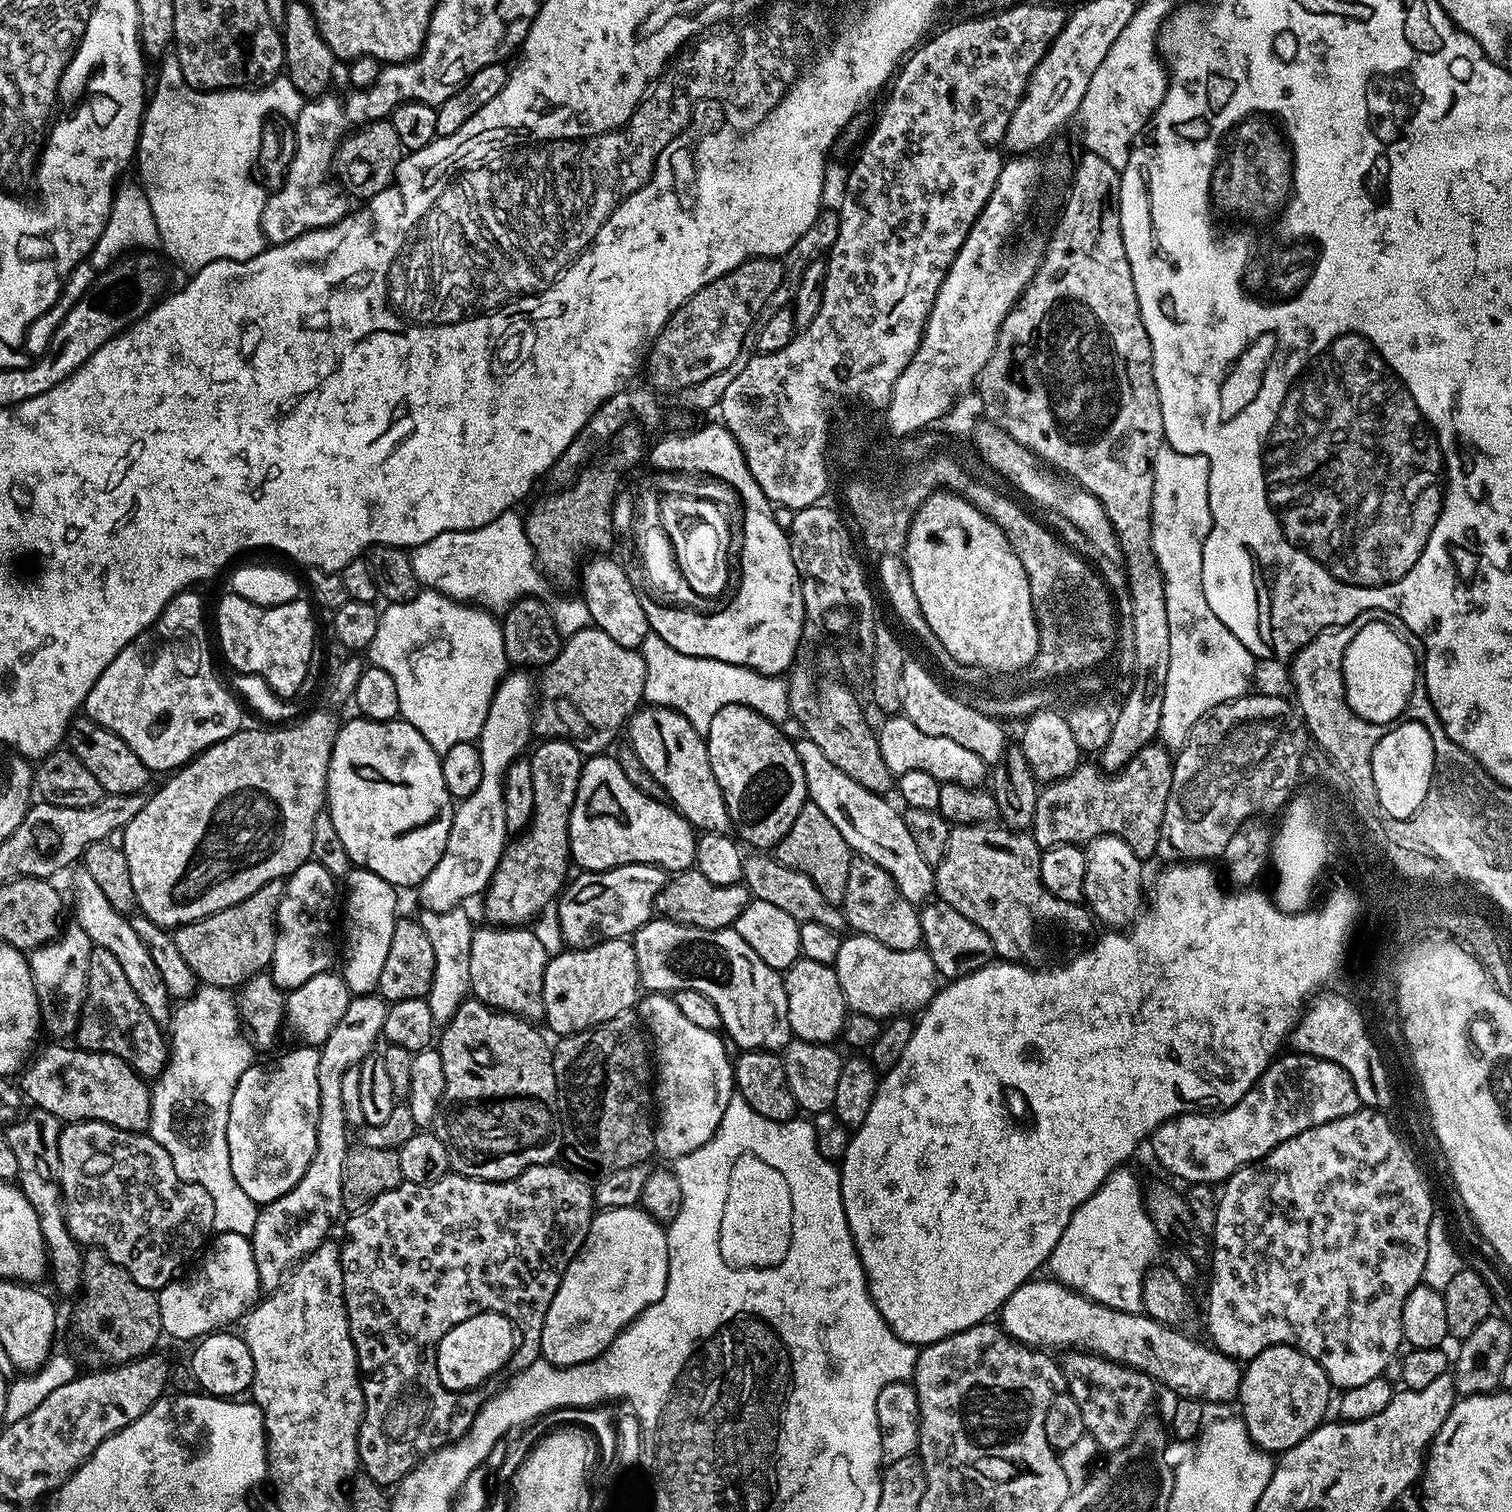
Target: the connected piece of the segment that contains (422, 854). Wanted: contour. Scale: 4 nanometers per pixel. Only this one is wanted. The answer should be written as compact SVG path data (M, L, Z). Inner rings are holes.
M402 718L394 720L355 719L349 724L341 723L340 730L336 733L334 750L328 767L326 811L332 815L334 827L342 837L342 843L346 845L346 854L350 854L353 865L373 871L374 874L378 874L378 877L384 878L386 882L395 885L400 890L410 887L411 884L412 887L418 886L428 877L430 870L434 870L434 866L438 866L438 858L442 858L442 854L446 850L446 838L450 838L454 801L450 790L446 790L446 778L442 778L441 753L433 750L430 742L426 742L426 738L422 738L422 734L418 734L418 730L414 730L414 726L410 726Z

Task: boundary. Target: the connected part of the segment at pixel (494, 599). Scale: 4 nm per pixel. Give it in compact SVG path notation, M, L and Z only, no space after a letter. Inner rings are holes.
M516 510L503 512L481 528L438 534L430 542L420 542L410 552L418 582L425 589L493 614L503 613L521 596L548 598L554 591L553 585L544 575L526 534L525 517L518 513Z

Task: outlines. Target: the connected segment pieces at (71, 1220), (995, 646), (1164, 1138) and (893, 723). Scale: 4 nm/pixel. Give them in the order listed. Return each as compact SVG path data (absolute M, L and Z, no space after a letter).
M97 1120L65 1123L58 1138L58 1183L64 1221L72 1237L81 1245L101 1248L143 1288L166 1287L179 1273L176 1271L213 1235L214 1202L210 1202L210 1194L202 1186L181 1180L170 1154L150 1134L127 1132Z
M937 490L932 495L927 496L910 522L906 561L914 592L922 608L922 614L925 615L926 622L930 624L930 629L934 630L934 634L938 636L942 646L953 656L954 660L960 664L971 665L976 670L989 668L992 672L1016 672L1019 668L1027 669L1035 660L1038 654L1038 626L1036 625L1036 615L1032 609L1032 599L1028 591L1026 570L1022 570L1022 566L1018 562L1018 554L1014 554L1006 534L1002 534L1002 530L989 516L982 514L982 510L978 510L966 498L957 496L955 492Z
M1291 1054L1291 1055L1292 1056L1281 1055L1279 1058L1273 1059L1272 1063L1268 1065L1268 1068L1265 1070L1265 1072L1260 1073L1260 1081L1257 1082L1257 1084L1254 1085L1254 1087L1251 1088L1249 1092L1245 1092L1244 1097L1240 1099L1240 1101L1238 1101L1238 1103L1236 1103L1233 1106L1233 1108L1225 1108L1223 1110L1216 1110L1213 1112L1208 1111L1208 1110L1188 1110L1188 1111L1185 1111L1183 1114L1180 1114L1184 1116L1176 1116L1173 1118L1173 1120L1165 1119L1163 1122L1160 1122L1160 1123L1165 1122L1165 1124L1160 1124L1157 1126L1157 1128L1155 1125L1154 1131L1151 1133L1151 1136L1150 1136L1150 1145L1152 1144L1153 1150L1156 1151L1156 1156L1158 1159L1160 1159L1161 1166L1164 1167L1165 1170L1168 1171L1170 1175L1177 1176L1177 1178L1180 1180L1188 1180L1187 1183L1189 1185L1210 1184L1210 1185L1216 1186L1216 1185L1219 1185L1221 1182L1227 1180L1229 1176L1233 1176L1236 1173L1236 1171L1239 1170L1239 1168L1245 1168L1246 1165L1252 1164L1256 1160L1260 1160L1261 1158L1265 1156L1266 1153L1268 1153L1270 1150L1274 1150L1275 1148L1277 1148L1277 1146L1279 1146L1279 1144L1281 1144L1282 1142L1286 1142L1290 1138L1294 1138L1298 1134L1302 1134L1302 1130L1306 1130L1307 1128L1313 1128L1314 1126L1322 1126L1326 1122L1330 1122L1331 1120L1337 1120L1340 1116L1349 1116L1350 1114L1354 1114L1355 1112L1357 1112L1357 1110L1361 1107L1361 1102L1360 1102L1360 1099L1358 1098L1358 1094L1354 1090L1354 1082L1350 1078L1350 1074L1346 1070L1342 1070L1342 1066L1338 1066L1337 1064L1335 1064L1334 1062L1330 1062L1329 1060L1319 1060L1317 1056L1305 1056L1303 1054Z
M902 714L889 715L884 723L879 725L878 739L882 756L893 777L906 774L906 770L926 770L926 774L934 774L946 784L961 784L967 788L975 788L985 783L990 768L973 754L966 746L953 742L951 738L938 738L934 734L922 734L914 722L910 722Z

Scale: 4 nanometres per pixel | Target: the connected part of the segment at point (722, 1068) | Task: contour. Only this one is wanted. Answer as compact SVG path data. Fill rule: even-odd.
M662 992L645 995L639 1001L638 1015L651 1043L652 1040L656 1043L654 1064L660 1067L660 1081L656 1084L660 1104L658 1100L654 1112L655 1155L675 1162L678 1157L690 1154L690 1150L698 1150L698 1146L710 1142L718 1130L718 1122L722 1122L722 1114L726 1114L726 1106L734 1095L734 1060L724 1049L725 1041L720 1041L717 1033L689 1022L671 995Z

